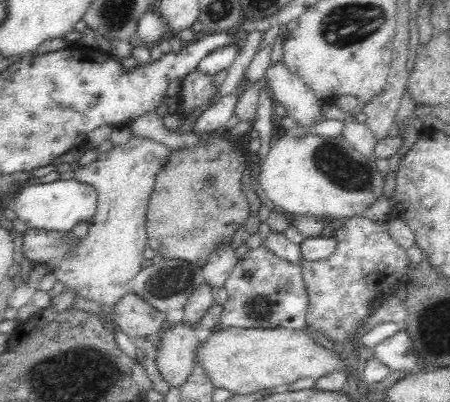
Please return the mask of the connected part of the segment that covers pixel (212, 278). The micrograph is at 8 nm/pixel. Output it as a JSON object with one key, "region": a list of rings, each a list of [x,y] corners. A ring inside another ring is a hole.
{"region":[[[232,245],[214,246],[208,254],[208,260],[202,266],[205,280],[212,289],[223,288],[237,262],[236,248]]]}

